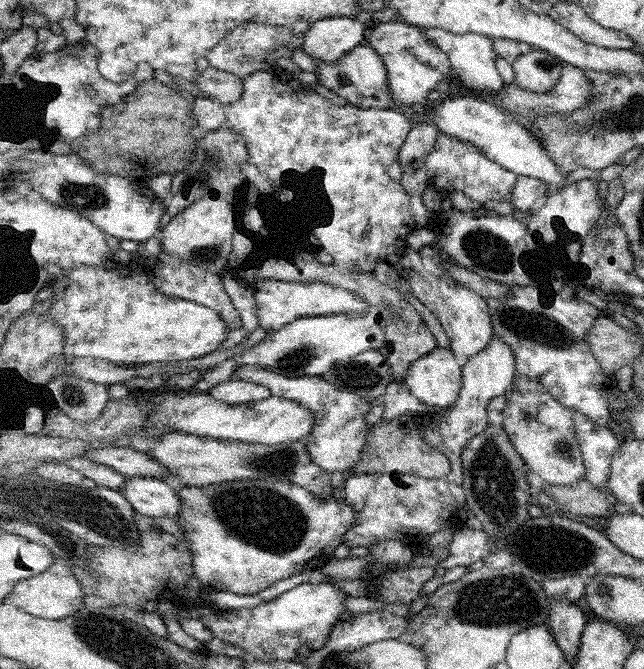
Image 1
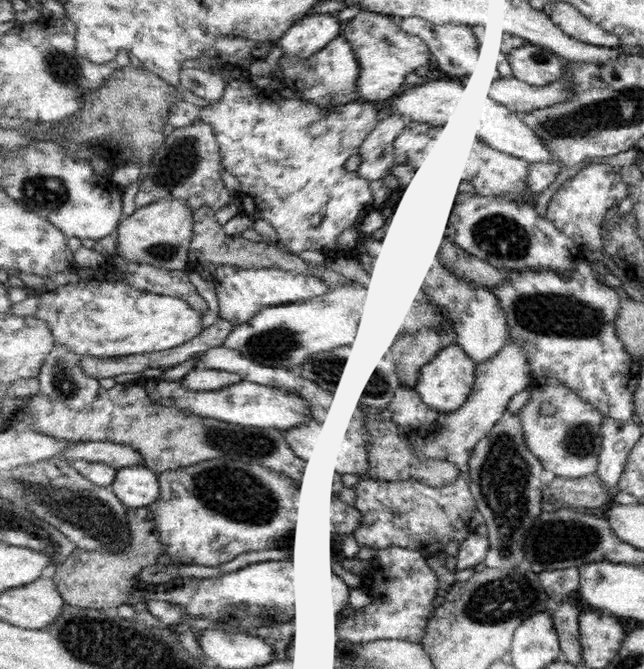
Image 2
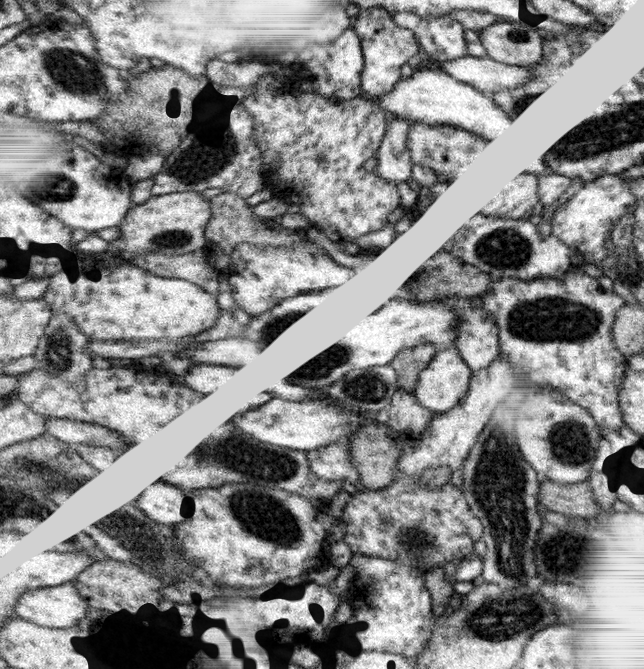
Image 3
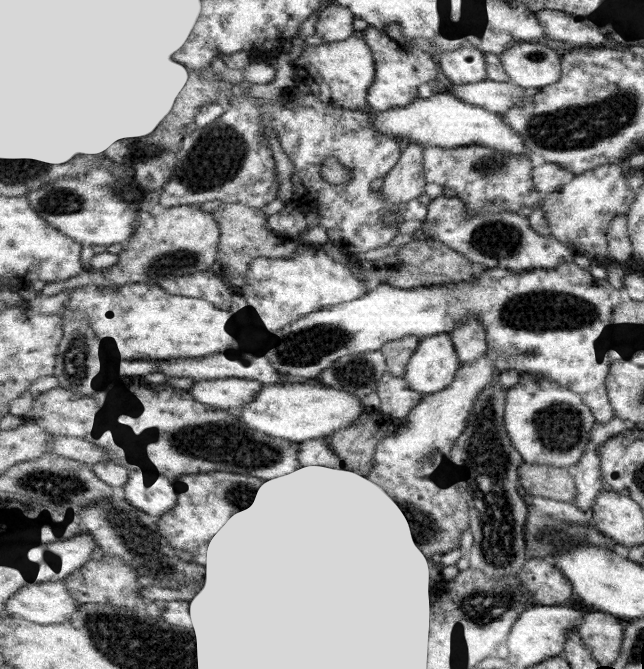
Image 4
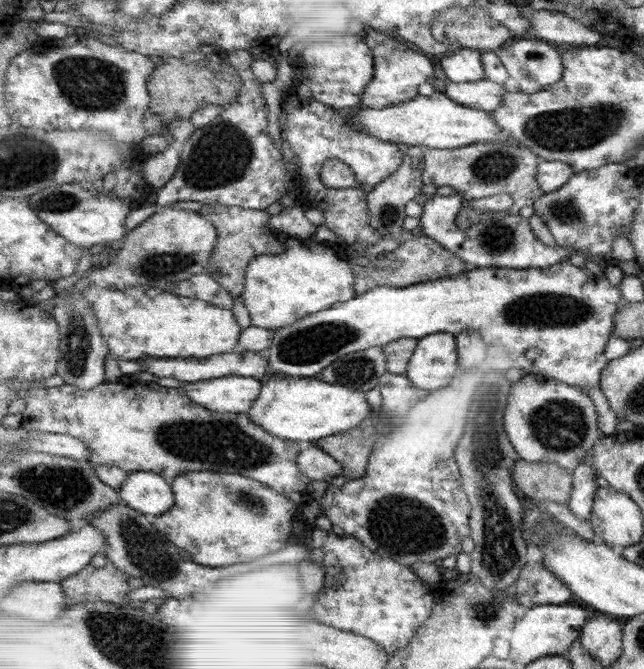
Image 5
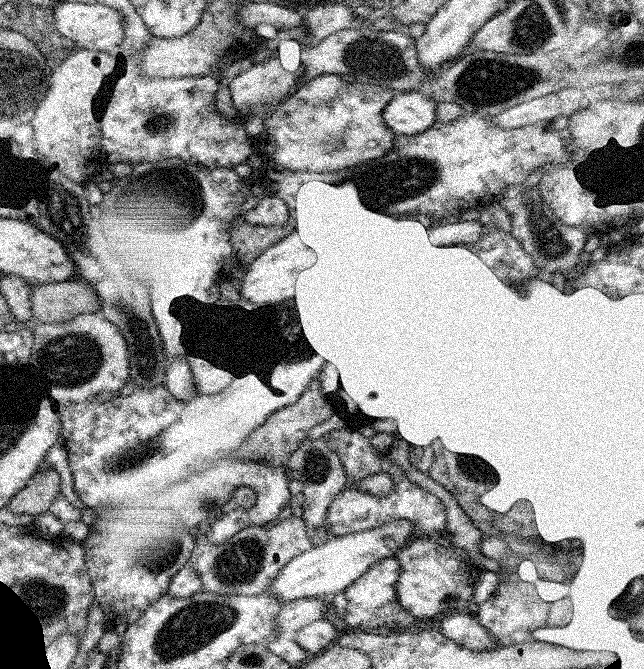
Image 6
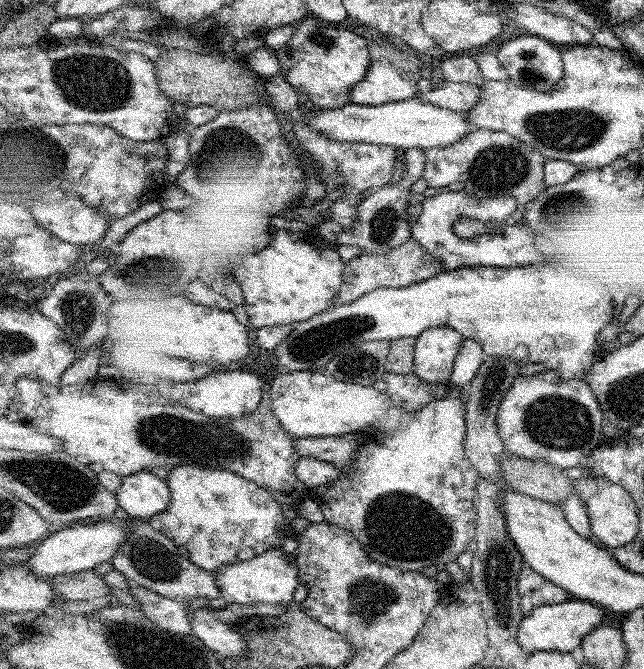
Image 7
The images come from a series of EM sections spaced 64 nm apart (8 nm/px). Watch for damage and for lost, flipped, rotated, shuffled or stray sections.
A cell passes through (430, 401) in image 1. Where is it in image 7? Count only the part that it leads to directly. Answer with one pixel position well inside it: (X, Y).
(438, 349)

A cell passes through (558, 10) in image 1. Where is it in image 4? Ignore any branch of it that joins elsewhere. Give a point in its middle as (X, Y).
(561, 27)

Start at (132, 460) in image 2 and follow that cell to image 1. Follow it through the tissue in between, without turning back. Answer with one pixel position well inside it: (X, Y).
(133, 464)

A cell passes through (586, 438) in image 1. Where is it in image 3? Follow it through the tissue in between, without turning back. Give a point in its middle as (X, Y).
(614, 444)

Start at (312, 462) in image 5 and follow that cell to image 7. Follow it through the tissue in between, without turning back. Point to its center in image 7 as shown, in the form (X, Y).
(312, 472)

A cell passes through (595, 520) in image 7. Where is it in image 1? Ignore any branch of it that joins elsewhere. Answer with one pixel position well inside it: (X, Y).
(642, 539)

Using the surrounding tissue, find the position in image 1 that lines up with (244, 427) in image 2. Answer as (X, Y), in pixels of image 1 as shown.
(267, 446)

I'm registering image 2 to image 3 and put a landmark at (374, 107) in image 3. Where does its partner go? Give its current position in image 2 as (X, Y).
(362, 112)

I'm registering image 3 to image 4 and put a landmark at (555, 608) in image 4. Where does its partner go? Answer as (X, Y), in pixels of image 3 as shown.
(571, 626)

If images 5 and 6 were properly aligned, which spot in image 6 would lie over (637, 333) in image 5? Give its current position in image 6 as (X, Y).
(41, 476)

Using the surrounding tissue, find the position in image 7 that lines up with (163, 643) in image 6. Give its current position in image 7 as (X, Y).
(602, 129)

